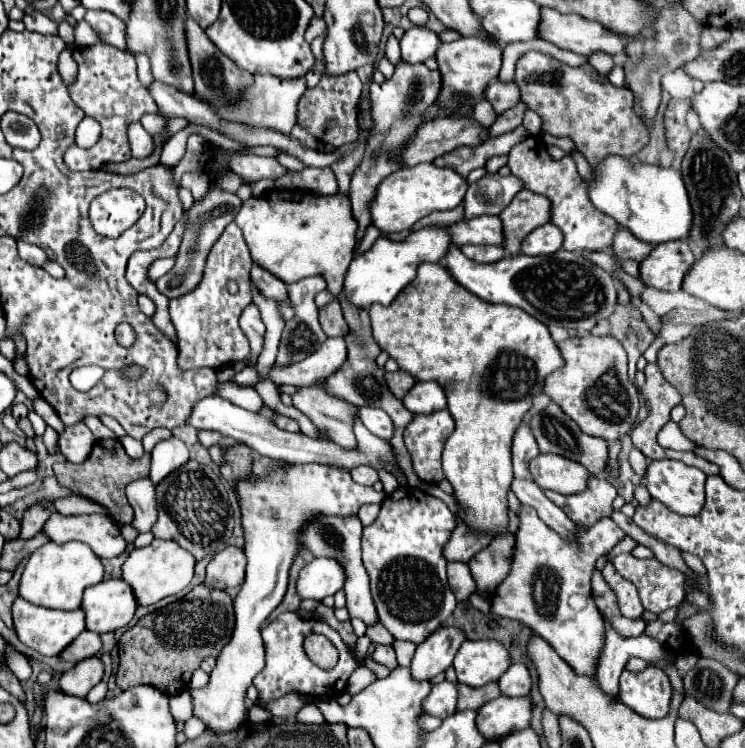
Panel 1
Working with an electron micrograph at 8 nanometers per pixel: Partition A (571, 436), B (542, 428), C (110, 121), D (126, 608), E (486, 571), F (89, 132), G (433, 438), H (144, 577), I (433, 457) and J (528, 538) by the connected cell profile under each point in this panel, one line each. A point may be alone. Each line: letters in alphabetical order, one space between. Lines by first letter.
A B
C
D
E
F
G I
H
J

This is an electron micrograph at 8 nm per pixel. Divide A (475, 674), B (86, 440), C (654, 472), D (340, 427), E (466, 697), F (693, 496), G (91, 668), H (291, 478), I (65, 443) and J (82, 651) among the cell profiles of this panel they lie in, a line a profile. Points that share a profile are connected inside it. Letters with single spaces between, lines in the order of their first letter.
A
B I
C F
D
E
G
H
J

